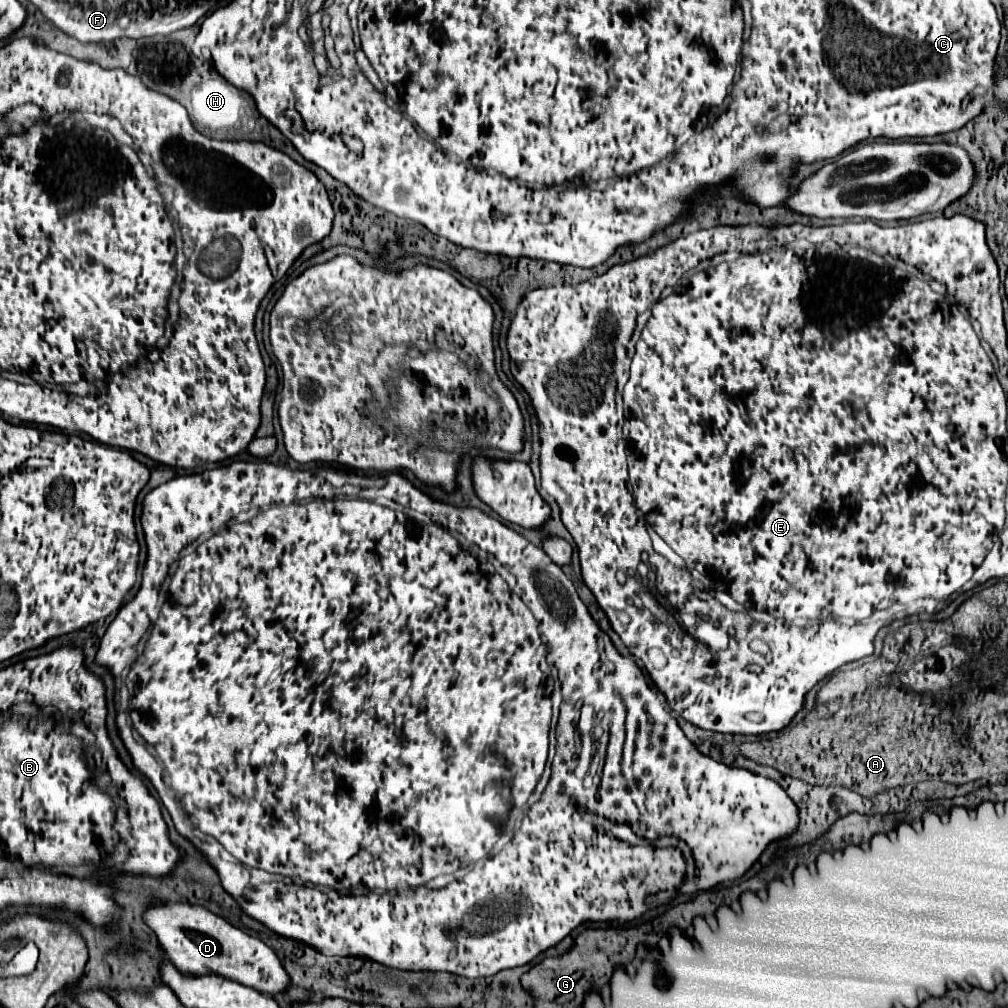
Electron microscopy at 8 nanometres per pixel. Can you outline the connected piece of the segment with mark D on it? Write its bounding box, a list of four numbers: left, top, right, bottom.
[147,903,291,995]

